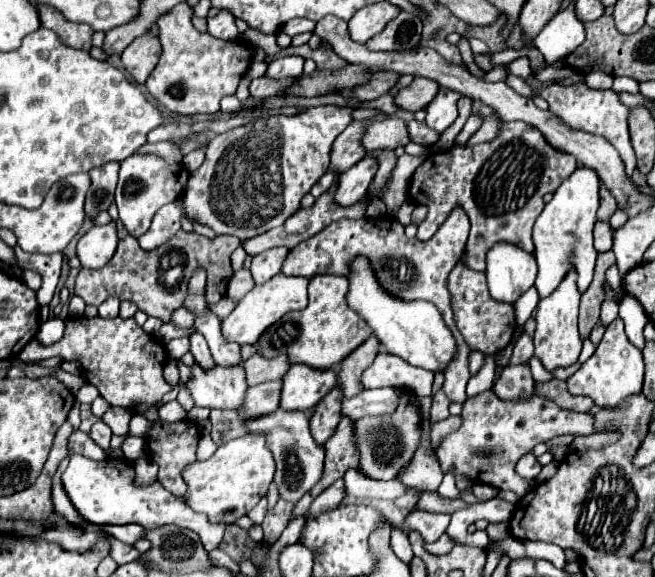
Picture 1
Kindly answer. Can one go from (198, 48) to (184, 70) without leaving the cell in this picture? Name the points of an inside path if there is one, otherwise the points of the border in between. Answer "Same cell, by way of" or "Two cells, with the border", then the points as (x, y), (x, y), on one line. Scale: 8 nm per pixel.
Same cell, by way of (183, 67)

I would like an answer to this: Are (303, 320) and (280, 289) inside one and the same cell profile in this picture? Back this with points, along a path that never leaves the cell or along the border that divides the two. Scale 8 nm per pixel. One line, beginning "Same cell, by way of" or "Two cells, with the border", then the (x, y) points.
Two cells, with the border (256, 344), (258, 338), (265, 332), (265, 329), (276, 323), (285, 313), (302, 311), (307, 307), (308, 284), (310, 280)

